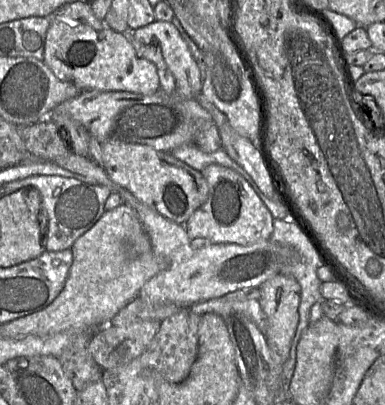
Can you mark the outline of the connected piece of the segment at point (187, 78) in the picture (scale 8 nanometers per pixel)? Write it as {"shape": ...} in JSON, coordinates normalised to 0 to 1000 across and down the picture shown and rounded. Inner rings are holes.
{"shape":[[[410,52],[343,77],[351,99],[408,111],[452,185],[460,230],[478,244],[506,244],[525,220],[519,175],[486,106],[447,54]]]}

